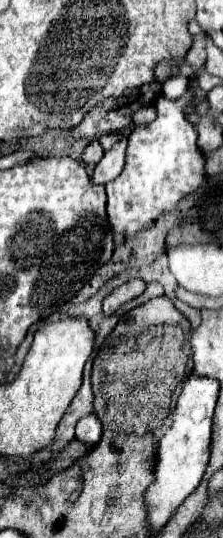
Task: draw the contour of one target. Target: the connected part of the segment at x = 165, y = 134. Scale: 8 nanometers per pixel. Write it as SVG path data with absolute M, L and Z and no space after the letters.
M191 89L177 101L159 97L155 101L157 119L149 125L135 127L129 135L129 159L125 169L117 179L105 185L107 217L115 233L123 233L125 237L137 235L137 231L153 225L159 215L175 209L181 197L205 183L205 159L197 149L197 131L185 119L185 107L191 97Z

